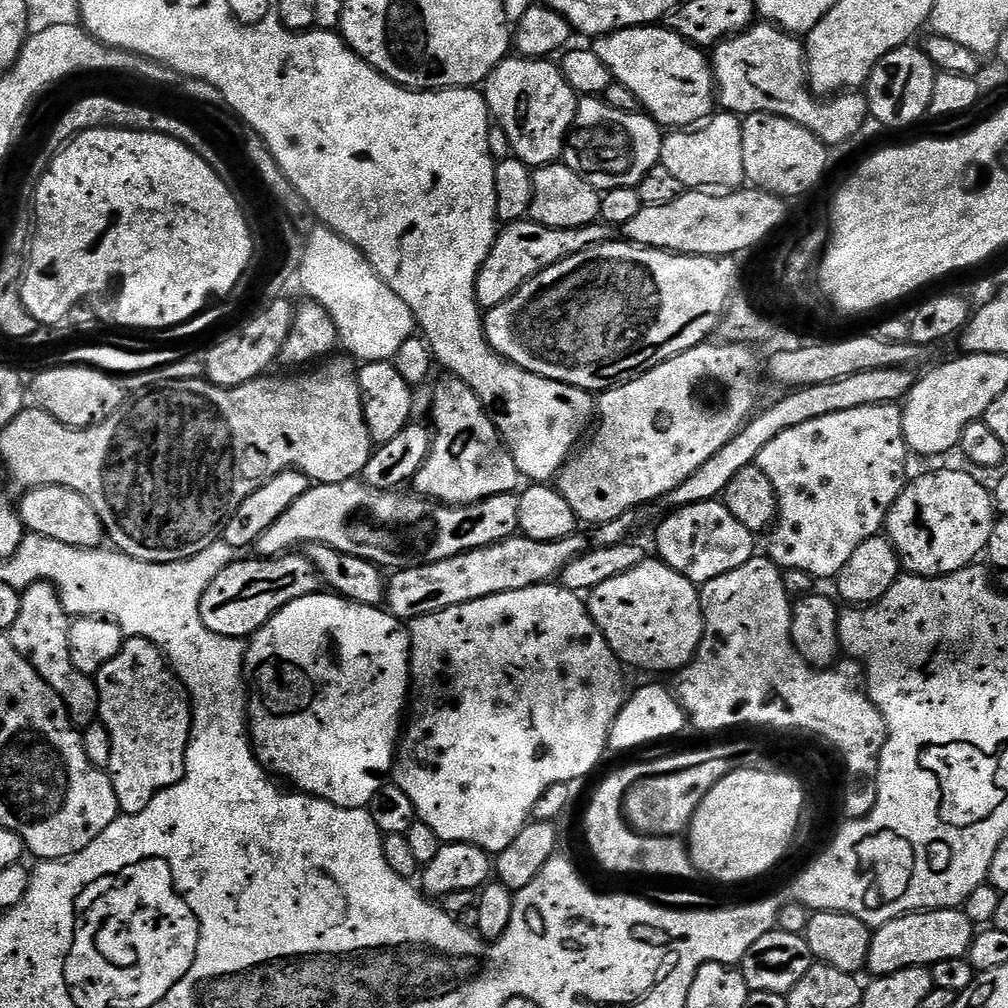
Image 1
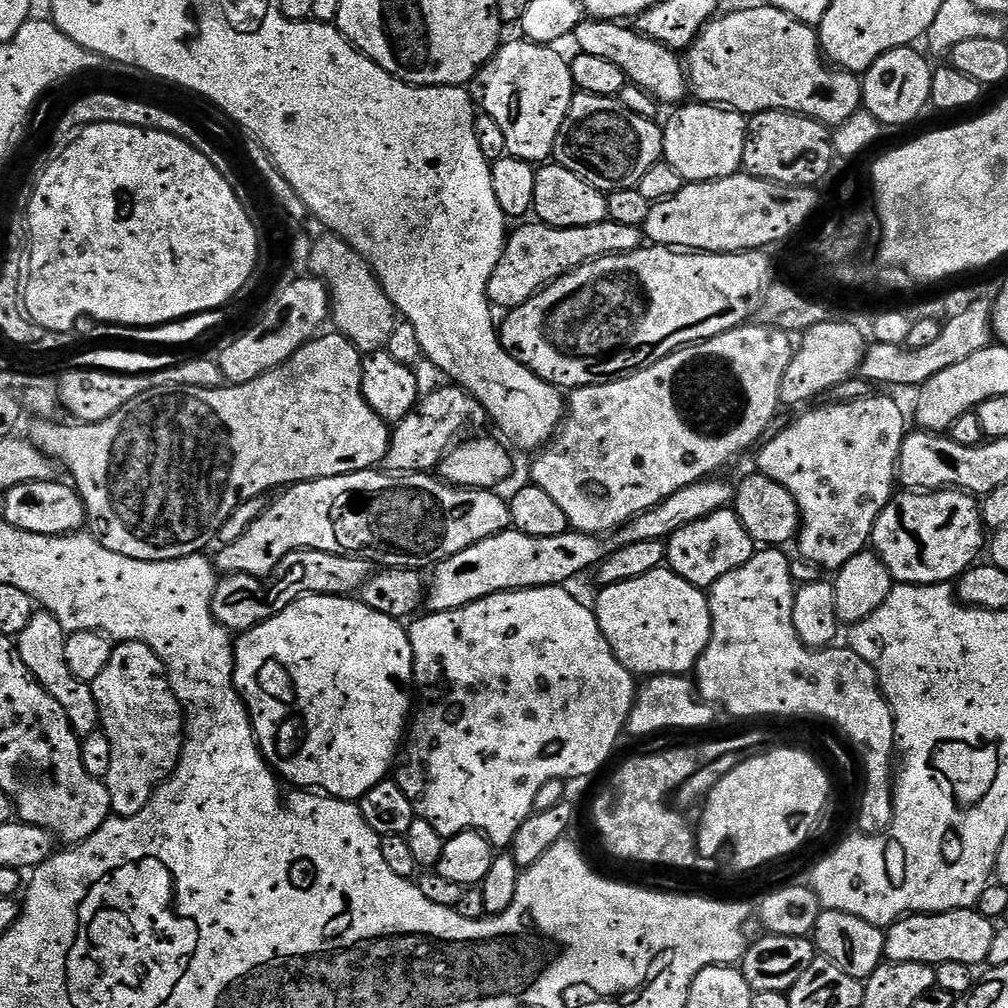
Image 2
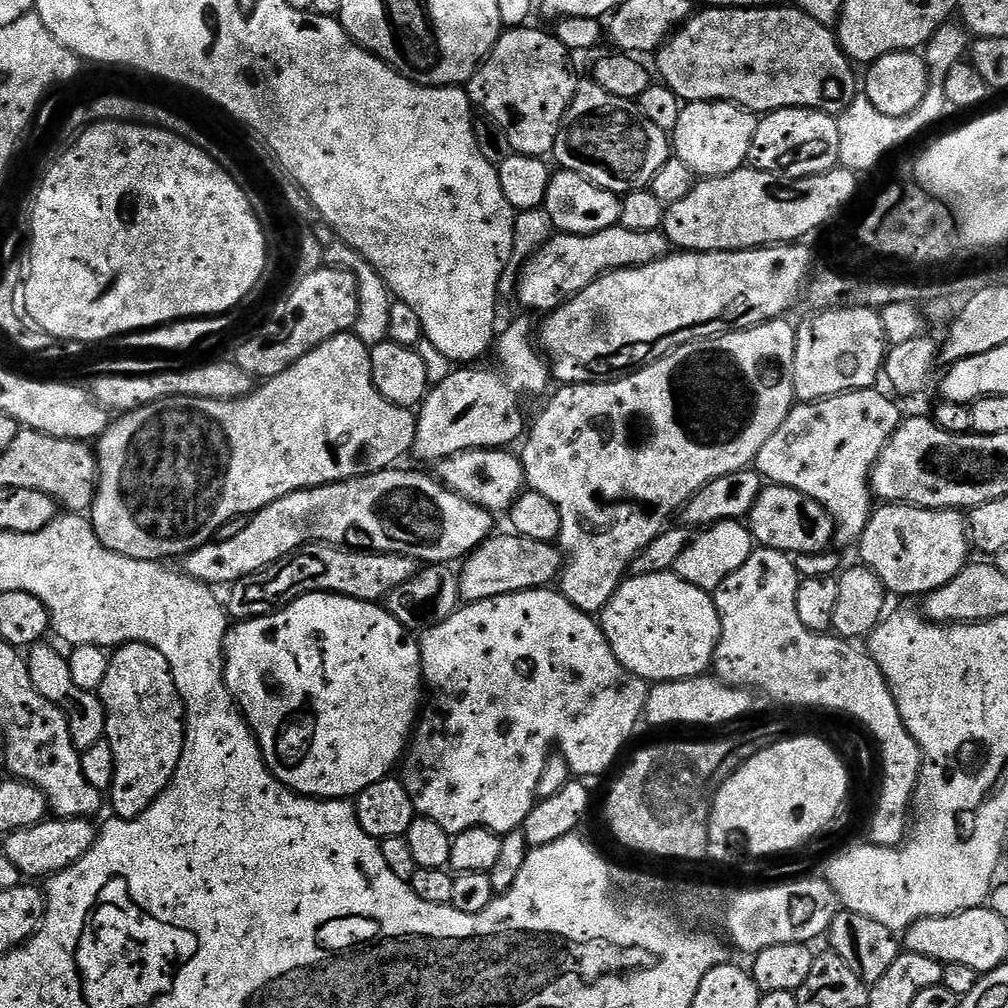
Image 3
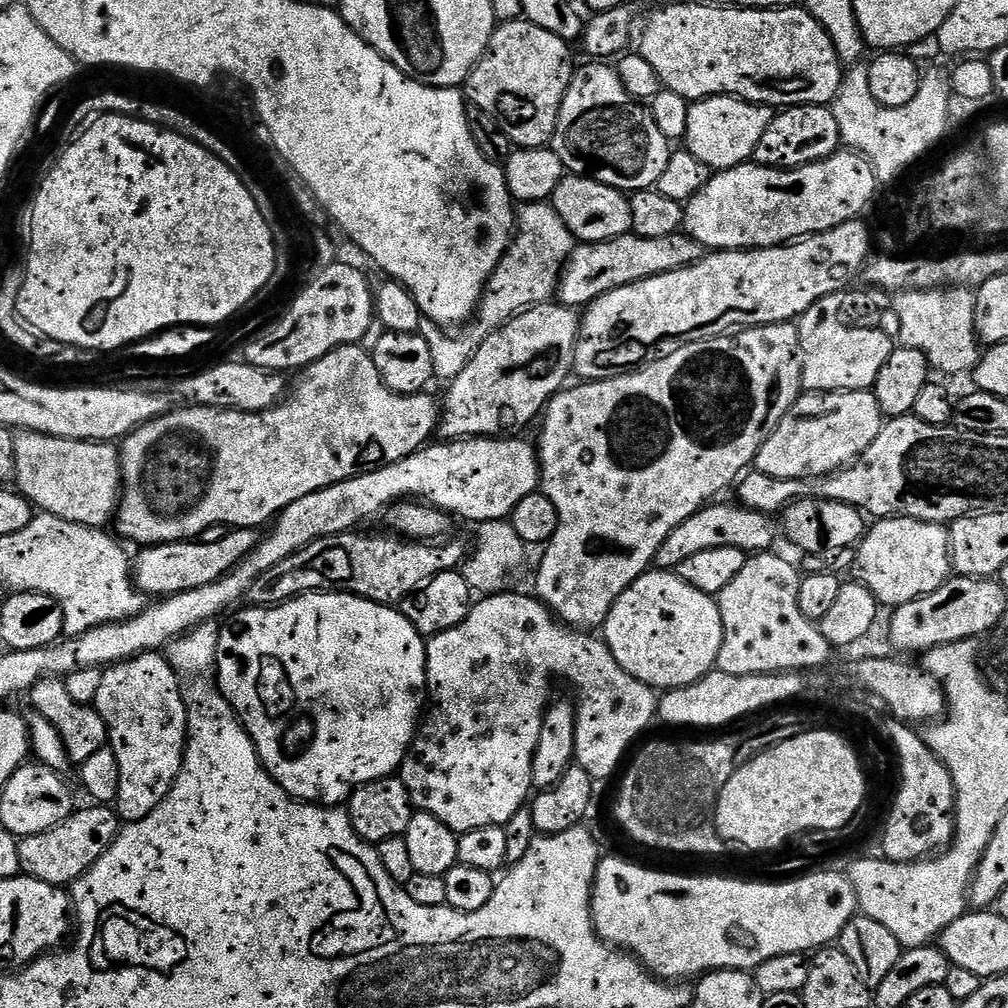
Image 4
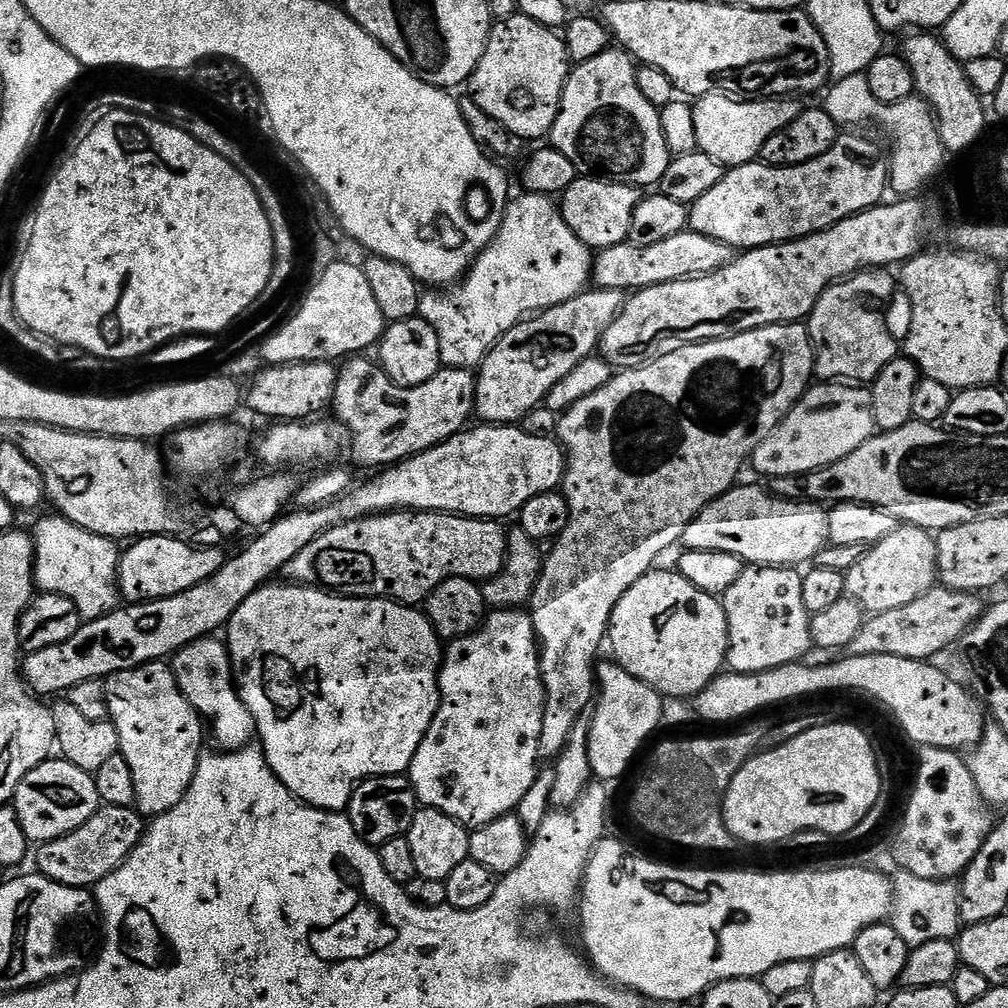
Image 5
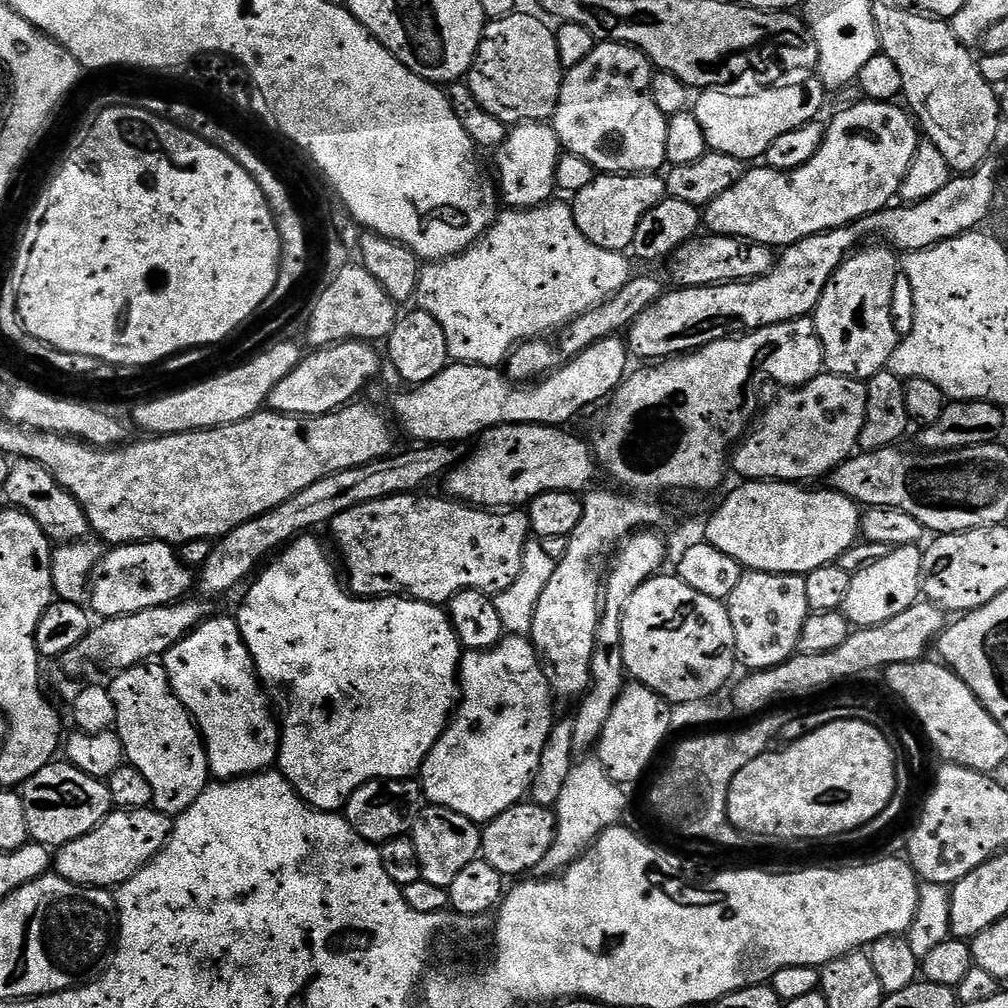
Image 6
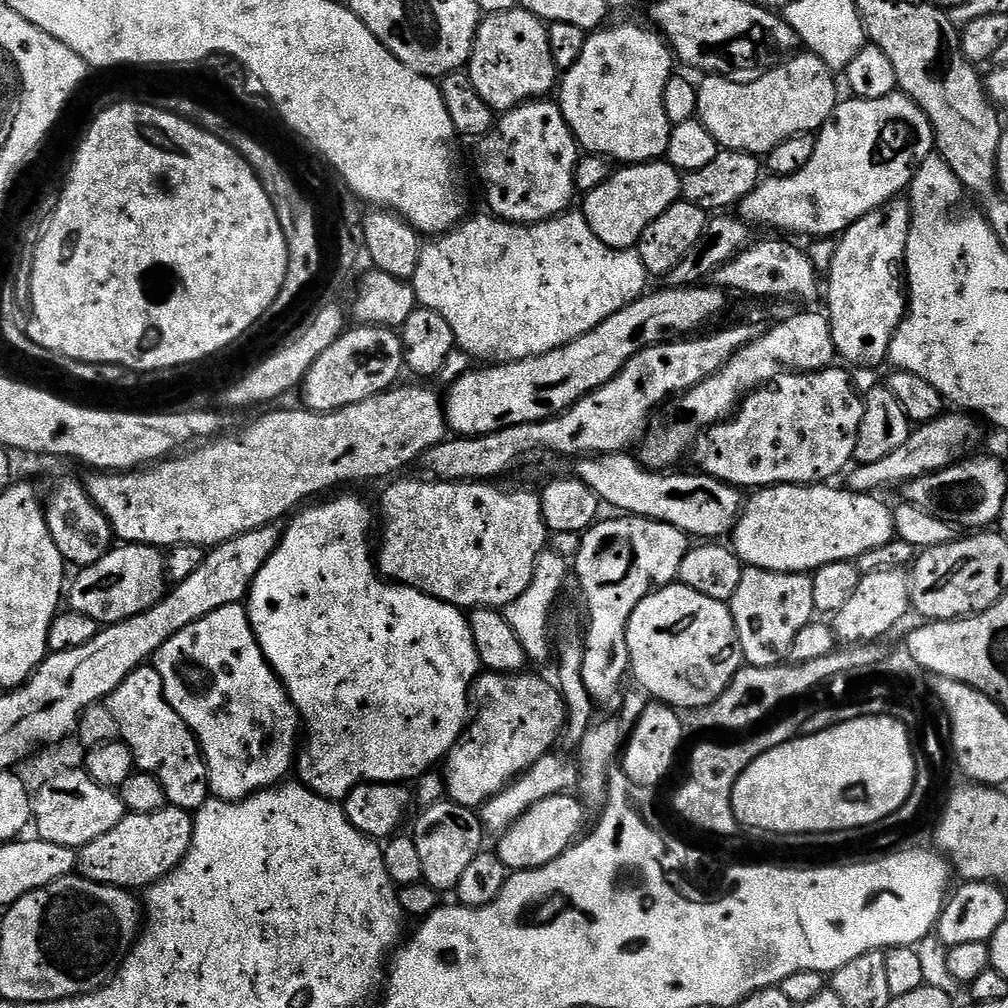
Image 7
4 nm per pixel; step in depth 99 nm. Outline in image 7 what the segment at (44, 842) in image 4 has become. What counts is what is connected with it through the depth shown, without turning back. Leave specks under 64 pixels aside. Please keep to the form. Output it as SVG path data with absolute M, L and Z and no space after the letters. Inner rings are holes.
M165 806L154 814L125 814L114 830L83 844L76 854L76 872L95 884L147 890L180 864L192 841L193 813Z

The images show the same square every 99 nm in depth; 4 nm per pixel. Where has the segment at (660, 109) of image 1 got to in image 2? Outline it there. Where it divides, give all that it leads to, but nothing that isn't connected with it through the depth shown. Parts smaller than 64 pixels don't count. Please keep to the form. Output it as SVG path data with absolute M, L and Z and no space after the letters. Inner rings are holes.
M585 18L575 30L575 40L580 52L594 54L594 58L606 58L606 62L614 62L631 83L655 96L661 105L679 105L685 99L683 96L689 95L690 81L681 57L672 49L646 38L627 23Z

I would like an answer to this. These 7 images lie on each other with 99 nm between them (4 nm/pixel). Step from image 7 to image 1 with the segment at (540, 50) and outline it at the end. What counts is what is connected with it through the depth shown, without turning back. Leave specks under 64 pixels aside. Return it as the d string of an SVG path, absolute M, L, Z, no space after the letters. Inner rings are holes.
M519 54L509 55L489 74L482 85L484 100L488 103L491 119L510 138L512 156L535 170L545 164L555 164L564 155L564 141L576 117L578 93L572 89L570 82L560 73L559 63L548 58L529 58Z

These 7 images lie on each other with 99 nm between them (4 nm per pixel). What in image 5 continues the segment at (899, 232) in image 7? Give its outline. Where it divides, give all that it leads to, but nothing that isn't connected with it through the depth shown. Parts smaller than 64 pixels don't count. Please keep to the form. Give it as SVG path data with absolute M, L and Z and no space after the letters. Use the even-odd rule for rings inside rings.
M865 270L849 276L837 283L832 284L818 298L818 302L812 307L812 315L807 317L806 323L808 333L812 339L812 352L816 355L816 371L815 375L824 382L871 382L875 380L877 374L884 369L898 355L898 340L892 337L892 332L888 329L888 324L884 321L884 316L880 313L880 303L888 300L892 296L892 291L897 291L898 284L894 279L893 273L888 270Z

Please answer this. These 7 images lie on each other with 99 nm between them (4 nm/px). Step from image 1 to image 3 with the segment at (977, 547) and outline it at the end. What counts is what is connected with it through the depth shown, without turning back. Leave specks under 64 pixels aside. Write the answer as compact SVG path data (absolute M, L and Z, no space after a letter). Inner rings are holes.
M881 503L868 519L864 533L860 535L858 549L863 567L869 568L884 583L893 597L917 596L923 598L950 582L969 563L970 537L968 522L963 511L954 508L916 508L912 504Z

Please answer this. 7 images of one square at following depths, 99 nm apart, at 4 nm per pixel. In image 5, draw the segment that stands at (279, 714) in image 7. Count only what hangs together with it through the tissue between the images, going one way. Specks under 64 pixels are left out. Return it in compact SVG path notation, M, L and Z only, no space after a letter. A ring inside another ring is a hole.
M201 638L181 648L171 657L170 667L181 694L210 725L211 739L213 736L220 743L217 745L224 750L247 748L256 736L256 723L236 692L236 682L232 678L232 663L228 657L228 645L223 639L216 639L220 638Z

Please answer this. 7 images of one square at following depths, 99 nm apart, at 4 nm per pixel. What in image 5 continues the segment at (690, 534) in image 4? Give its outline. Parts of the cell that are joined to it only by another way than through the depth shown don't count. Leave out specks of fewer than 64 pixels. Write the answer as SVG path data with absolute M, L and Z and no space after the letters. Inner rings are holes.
M742 484L723 492L698 513L694 522L686 526L683 547L734 554L742 558L745 565L766 568L790 568L815 561L818 553L829 543L828 512L818 504L774 496L767 487Z

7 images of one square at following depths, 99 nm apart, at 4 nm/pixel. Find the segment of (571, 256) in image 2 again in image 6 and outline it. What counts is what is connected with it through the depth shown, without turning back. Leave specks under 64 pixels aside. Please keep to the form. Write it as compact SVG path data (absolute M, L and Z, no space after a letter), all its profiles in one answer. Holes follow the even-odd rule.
M700 234L687 240L678 250L667 257L668 272L672 275L673 285L681 288L705 288L715 284L738 284L757 280L767 276L774 263L774 252L769 245L759 244L753 240L740 240L737 236L717 236L715 234Z

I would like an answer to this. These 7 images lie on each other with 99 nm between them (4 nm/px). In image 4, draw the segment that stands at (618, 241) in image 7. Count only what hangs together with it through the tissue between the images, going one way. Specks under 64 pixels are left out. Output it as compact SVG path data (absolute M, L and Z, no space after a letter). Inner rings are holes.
M565 175L562 182L554 190L550 201L552 208L566 222L573 237L585 244L597 244L603 240L613 240L632 232L629 197L617 188L606 186L602 182L592 180L589 176Z

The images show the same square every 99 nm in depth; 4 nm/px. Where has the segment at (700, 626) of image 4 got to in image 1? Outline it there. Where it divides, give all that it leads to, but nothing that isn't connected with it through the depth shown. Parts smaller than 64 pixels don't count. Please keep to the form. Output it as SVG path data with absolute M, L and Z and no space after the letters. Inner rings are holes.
M646 558L634 570L602 582L602 586L587 593L586 603L592 621L612 647L612 653L627 667L629 664L648 672L675 673L691 662L704 637L697 585L659 558Z

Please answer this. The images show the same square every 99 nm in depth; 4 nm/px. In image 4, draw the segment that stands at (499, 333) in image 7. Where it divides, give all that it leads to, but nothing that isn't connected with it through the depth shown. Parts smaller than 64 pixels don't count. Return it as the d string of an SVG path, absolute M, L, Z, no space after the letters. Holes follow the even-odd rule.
M551 203L520 204L516 212L512 243L508 245L507 254L500 260L500 265L484 290L474 323L465 327L461 331L465 332L457 340L448 340L447 334L444 333L447 331L432 320L425 319L420 324L420 336L426 338L430 346L430 358L434 362L433 377L437 381L444 380L443 382L458 378L458 374L466 370L470 358L474 358L478 346L489 334L500 329L506 321L513 320L518 313L532 308L535 304L551 301L573 247L572 232L566 222L558 218Z

